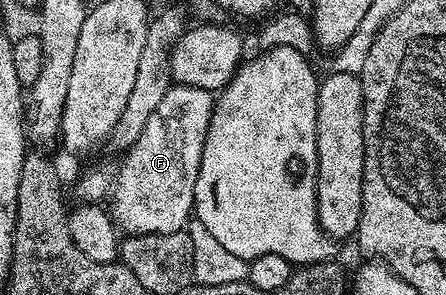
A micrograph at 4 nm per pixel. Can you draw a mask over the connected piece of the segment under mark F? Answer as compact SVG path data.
M171 85L156 113L148 117L144 133L121 156L122 164L113 176L108 210L119 232L126 235L176 233L192 218L196 177L210 118L214 112L215 92L192 85Z

